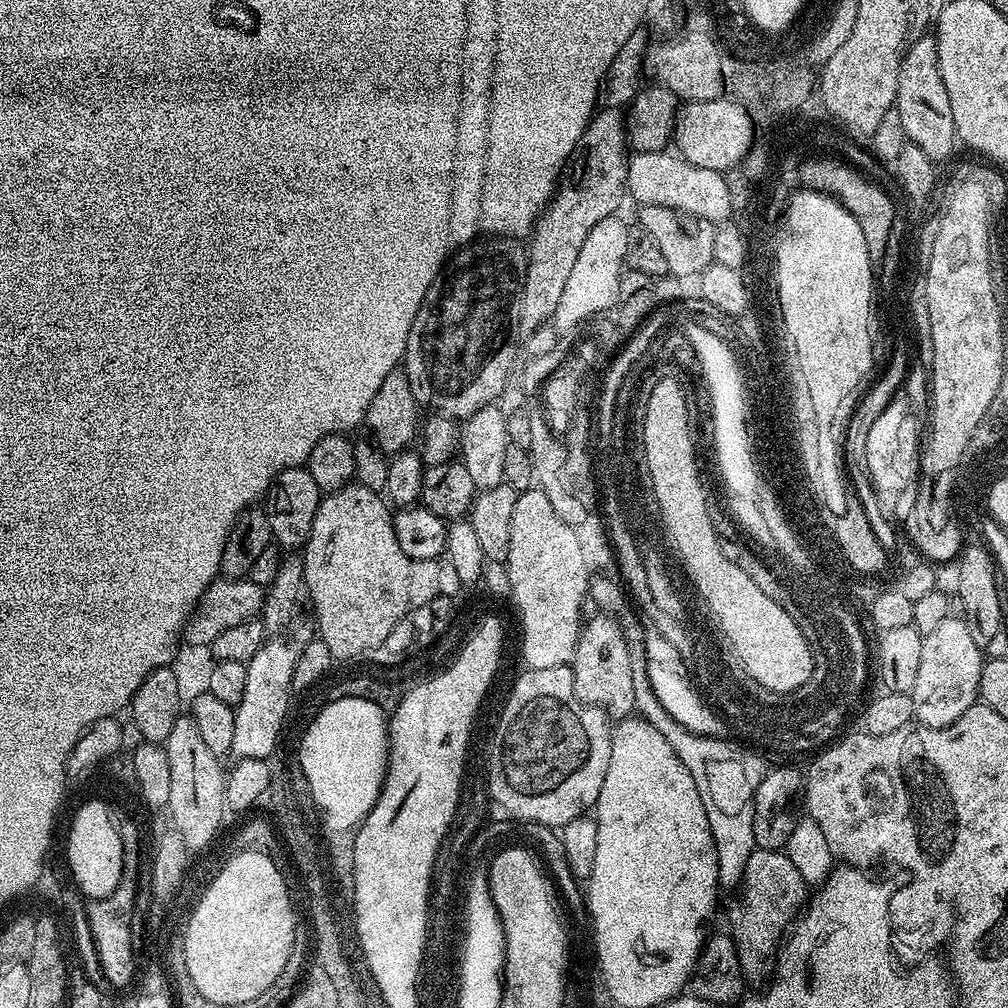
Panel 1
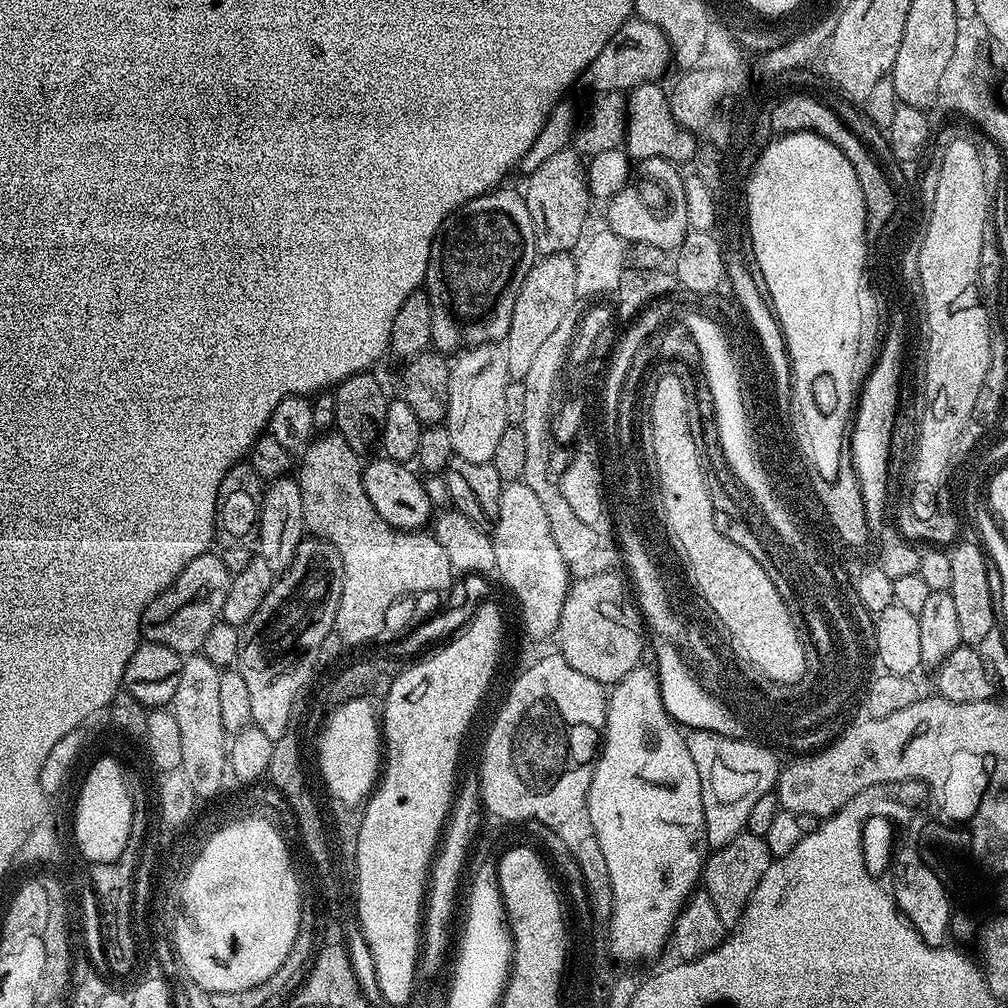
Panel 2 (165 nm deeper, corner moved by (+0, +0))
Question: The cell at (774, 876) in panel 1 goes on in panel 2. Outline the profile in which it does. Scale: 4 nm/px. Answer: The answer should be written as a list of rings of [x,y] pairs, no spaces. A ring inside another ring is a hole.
[[[747,830],[739,832],[730,842],[726,842],[726,846],[715,849],[705,859],[702,888],[710,894],[710,902],[714,902],[714,907],[718,909],[718,918],[722,918],[725,929],[735,928],[740,921],[754,886],[758,886],[762,874],[766,874],[773,859],[772,851],[766,846],[764,838],[750,834]]]

